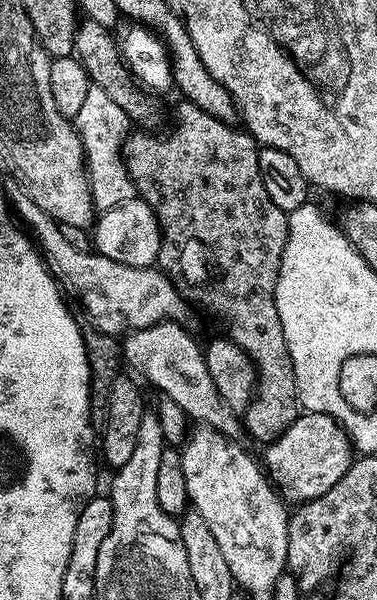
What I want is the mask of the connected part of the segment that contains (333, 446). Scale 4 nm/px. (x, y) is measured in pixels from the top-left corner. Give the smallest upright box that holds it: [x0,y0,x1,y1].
[261,411,353,505]

